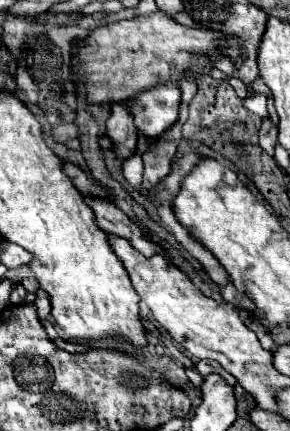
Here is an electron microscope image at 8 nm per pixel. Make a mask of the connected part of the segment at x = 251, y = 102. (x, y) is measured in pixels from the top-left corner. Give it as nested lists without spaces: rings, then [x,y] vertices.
[[[254,92],[252,96],[246,96],[246,98],[244,98],[244,106],[246,106],[248,110],[254,110],[256,114],[260,114],[262,118],[266,116],[266,104],[268,104],[268,102],[266,102],[266,96],[264,96],[264,94],[256,94],[256,92]]]

